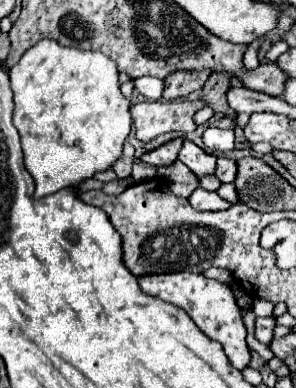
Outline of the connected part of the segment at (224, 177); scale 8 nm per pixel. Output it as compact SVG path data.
M218 158L216 178L220 178L222 182L234 182L236 180L236 160L232 160L232 158Z

